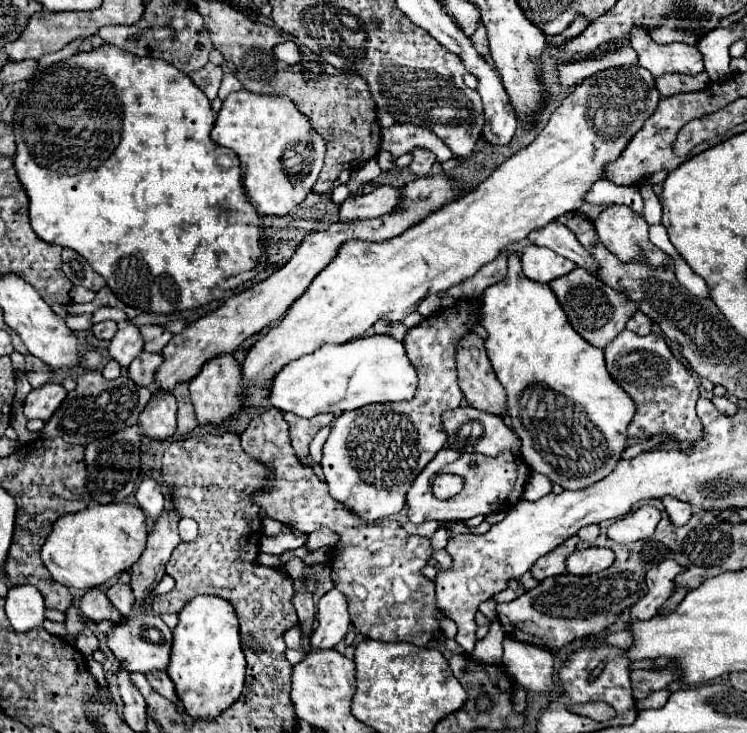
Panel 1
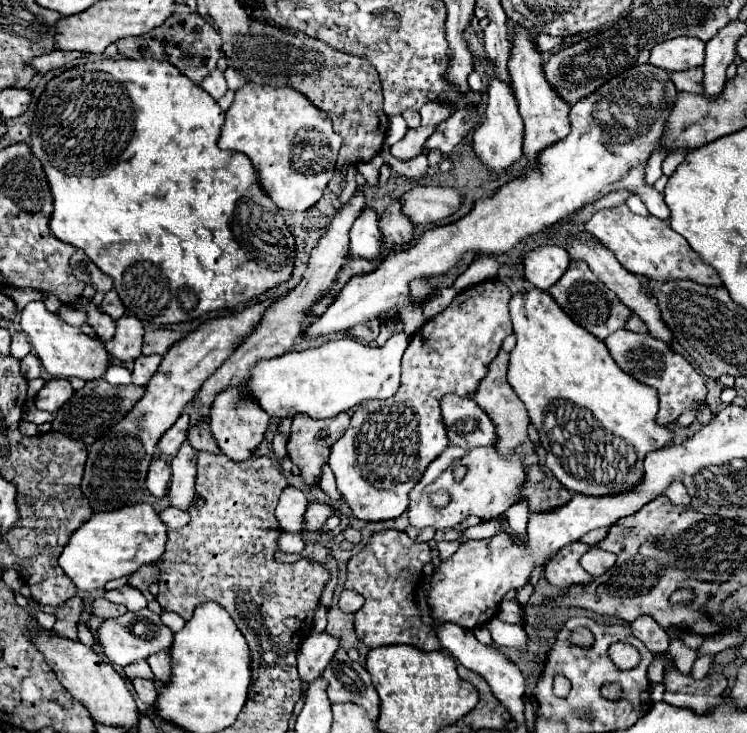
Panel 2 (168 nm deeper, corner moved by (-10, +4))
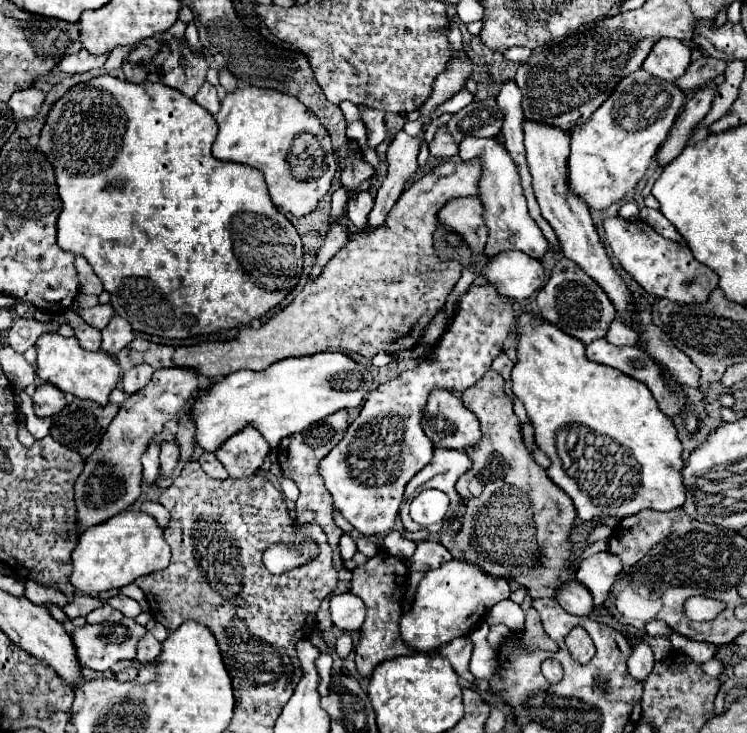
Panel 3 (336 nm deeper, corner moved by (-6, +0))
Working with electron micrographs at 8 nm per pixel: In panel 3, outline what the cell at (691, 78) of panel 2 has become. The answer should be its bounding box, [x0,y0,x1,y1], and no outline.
[677,56,727,92]

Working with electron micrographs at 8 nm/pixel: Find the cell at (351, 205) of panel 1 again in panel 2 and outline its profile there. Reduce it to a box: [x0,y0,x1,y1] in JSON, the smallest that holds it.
[401,186,461,224]

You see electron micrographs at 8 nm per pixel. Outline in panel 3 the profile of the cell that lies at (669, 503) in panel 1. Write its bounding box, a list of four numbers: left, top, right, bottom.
[513,314,685,522]

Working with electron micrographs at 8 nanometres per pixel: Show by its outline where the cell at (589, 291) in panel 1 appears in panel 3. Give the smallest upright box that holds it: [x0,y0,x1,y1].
[537,258,615,344]

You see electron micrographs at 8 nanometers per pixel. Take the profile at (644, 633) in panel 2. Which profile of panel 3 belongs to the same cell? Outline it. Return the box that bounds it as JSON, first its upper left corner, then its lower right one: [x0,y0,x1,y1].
[627,638,655,682]

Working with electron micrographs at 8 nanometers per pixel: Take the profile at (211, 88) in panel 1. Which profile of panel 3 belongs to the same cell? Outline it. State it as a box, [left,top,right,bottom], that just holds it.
[193,84,219,114]

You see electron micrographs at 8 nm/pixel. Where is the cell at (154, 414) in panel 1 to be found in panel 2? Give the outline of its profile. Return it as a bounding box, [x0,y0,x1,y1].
[157,412,189,456]

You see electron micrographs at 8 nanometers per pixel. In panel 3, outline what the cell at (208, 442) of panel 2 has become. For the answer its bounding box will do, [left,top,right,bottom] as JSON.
[199,452,229,480]

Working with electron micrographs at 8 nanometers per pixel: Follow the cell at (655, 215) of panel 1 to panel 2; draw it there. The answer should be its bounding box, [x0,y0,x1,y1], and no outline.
[301,64,675,342]

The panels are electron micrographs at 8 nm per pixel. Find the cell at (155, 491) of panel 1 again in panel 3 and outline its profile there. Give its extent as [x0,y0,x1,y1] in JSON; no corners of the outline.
[141,442,159,482]

